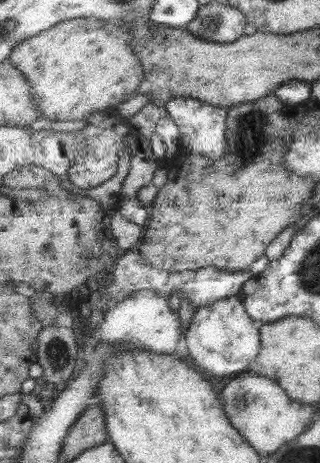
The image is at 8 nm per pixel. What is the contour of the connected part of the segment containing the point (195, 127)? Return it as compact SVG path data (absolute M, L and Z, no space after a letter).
M173 98L165 103L167 114L179 126L181 132L181 144L184 151L199 156L212 157L221 160L221 156L229 150L229 138L227 138L227 110L223 107L213 106L197 98Z

